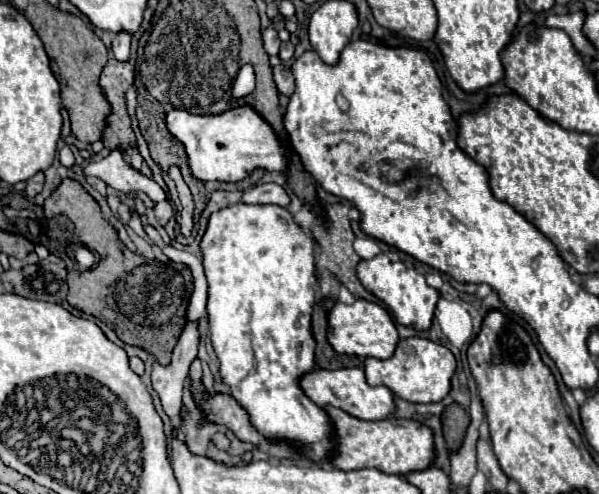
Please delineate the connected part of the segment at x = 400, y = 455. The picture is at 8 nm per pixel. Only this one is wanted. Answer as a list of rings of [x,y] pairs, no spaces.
[[[325,406],[325,410],[333,420],[335,440],[337,440],[337,456],[333,456],[331,466],[339,470],[377,468],[385,474],[407,476],[411,472],[427,470],[437,458],[433,444],[433,430],[421,422],[393,418],[393,416],[381,422],[367,422],[333,406]]]

